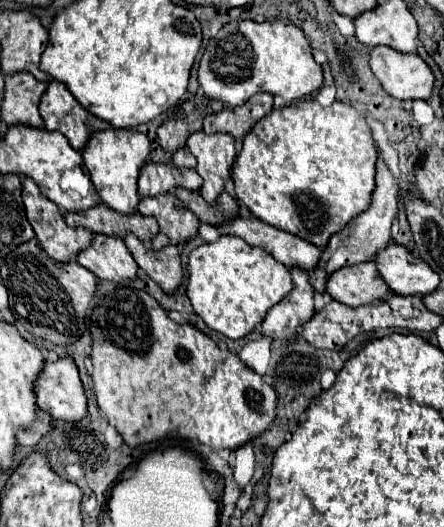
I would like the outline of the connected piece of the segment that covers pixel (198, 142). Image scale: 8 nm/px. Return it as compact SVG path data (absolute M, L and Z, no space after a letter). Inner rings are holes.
M199 131L187 139L187 147L197 157L197 173L203 177L199 193L209 205L213 205L225 191L225 183L231 177L231 169L237 159L235 141L223 133L207 135Z

